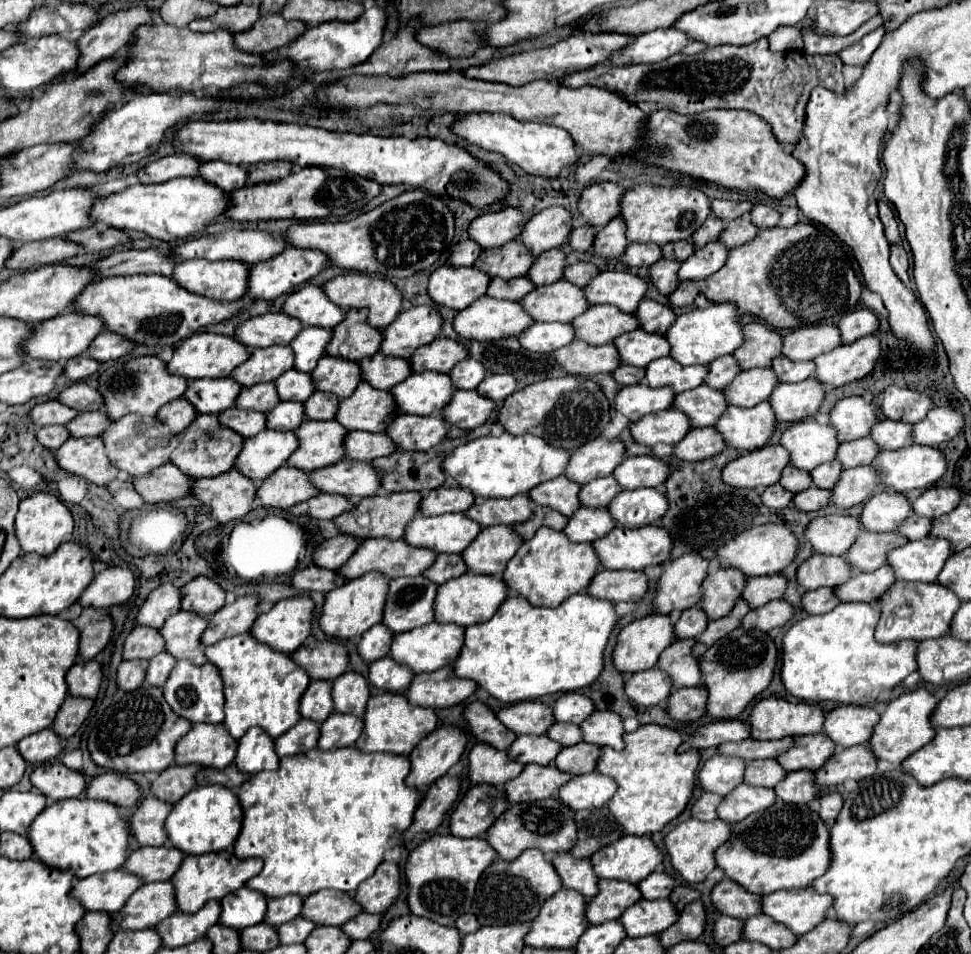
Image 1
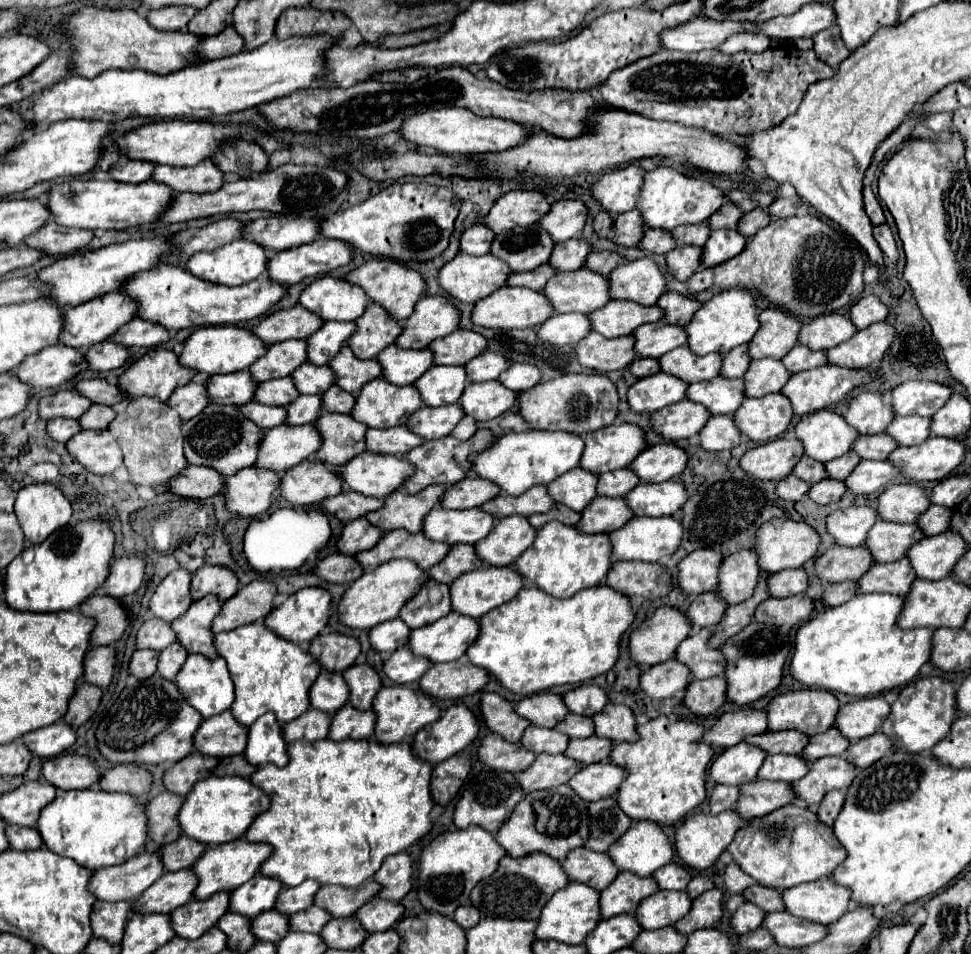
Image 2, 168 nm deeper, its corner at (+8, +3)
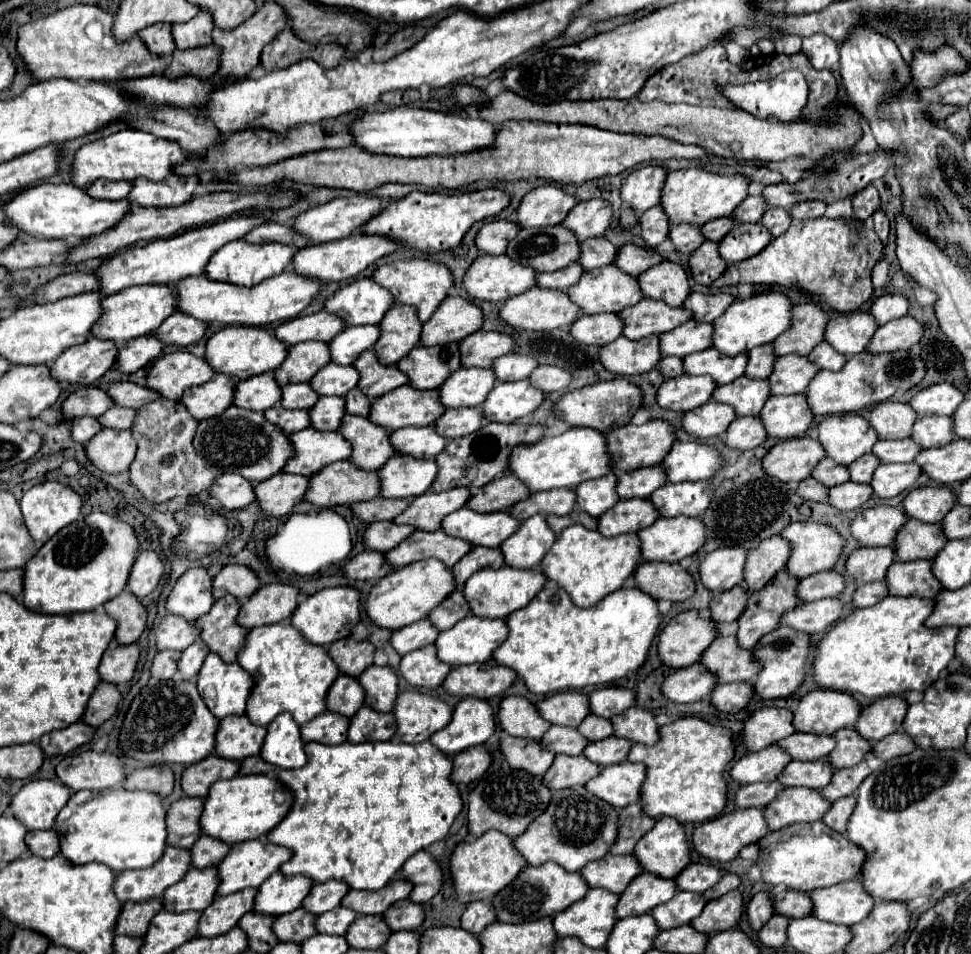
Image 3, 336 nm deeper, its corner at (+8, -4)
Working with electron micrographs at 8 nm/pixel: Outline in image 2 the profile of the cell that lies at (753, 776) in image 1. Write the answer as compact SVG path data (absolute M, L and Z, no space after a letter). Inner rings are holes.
M767 756L763 766L757 772L761 780L775 780L775 782L793 782L807 774L807 762L801 756Z

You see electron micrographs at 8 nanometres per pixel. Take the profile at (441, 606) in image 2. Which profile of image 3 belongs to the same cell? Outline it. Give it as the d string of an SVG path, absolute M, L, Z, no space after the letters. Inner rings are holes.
M455 591L437 609L431 611L429 619L433 621L433 625L439 631L445 631L445 629L451 629L457 621L465 619L469 613L471 613L471 609L469 609L469 603L467 603L463 591Z

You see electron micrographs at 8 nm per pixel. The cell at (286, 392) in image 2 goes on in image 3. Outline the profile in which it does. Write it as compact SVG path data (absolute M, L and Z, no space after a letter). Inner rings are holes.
M289 383L283 387L281 405L285 409L311 409L319 399L319 393L313 391L309 383Z

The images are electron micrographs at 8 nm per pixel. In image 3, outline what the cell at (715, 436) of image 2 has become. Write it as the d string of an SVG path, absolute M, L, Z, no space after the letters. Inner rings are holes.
M759 415L739 417L735 419L725 435L725 443L733 449L755 449L767 439L767 431L763 427L763 419Z

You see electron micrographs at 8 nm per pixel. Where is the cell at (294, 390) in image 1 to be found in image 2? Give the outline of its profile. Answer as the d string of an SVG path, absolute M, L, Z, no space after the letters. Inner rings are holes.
M311 362L301 364L291 378L295 380L295 388L299 388L299 394L323 394L335 380L329 366L315 366Z

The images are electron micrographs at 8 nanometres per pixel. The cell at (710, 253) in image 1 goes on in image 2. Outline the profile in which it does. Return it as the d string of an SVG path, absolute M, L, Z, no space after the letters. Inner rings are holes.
M713 230L707 244L703 246L701 264L717 266L725 260L731 260L745 248L747 238L743 238L737 230Z

